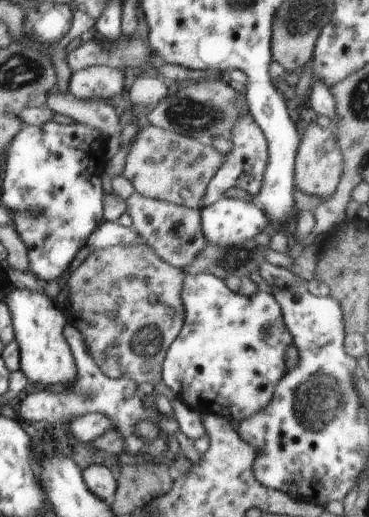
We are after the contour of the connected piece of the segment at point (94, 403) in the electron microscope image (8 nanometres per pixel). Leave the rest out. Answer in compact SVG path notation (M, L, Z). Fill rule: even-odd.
M68 322L64 327L64 339L70 346L73 358L75 359L76 368L78 371L77 383L74 385L53 385L42 389L42 391L26 392L26 397L20 404L20 417L26 421L46 421L50 425L54 423L70 421L70 413L87 414L90 412L102 413L106 415L112 423L114 428L124 439L127 450L130 455L138 455L138 453L152 455L154 458L160 457L162 451L168 449L168 442L164 438L176 435L179 430L179 423L175 417L166 417L162 415L155 407L146 407L143 398L137 389L134 381L128 381L128 378L109 378L102 373L102 370L94 363L92 355L86 349L86 341L82 337L82 333ZM135 421L154 421L160 427L160 433L164 436L163 440L156 442L140 442L136 441L134 436Z

